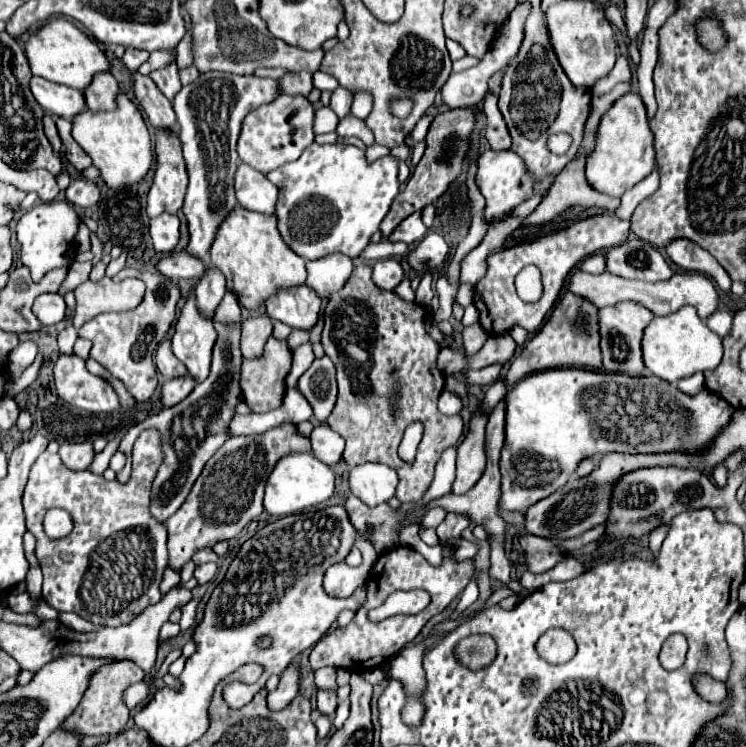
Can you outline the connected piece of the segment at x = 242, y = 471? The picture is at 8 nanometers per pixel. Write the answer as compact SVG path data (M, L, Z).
M293 425L269 429L263 435L229 437L225 445L207 461L185 503L167 521L169 567L181 573L183 565L205 547L237 537L255 517L263 513L263 487L279 457L293 451L311 451L307 437L299 435Z

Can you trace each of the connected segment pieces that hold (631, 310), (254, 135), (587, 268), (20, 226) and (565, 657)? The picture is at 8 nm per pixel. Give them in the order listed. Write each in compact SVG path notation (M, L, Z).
M619 301L611 307L599 309L599 335L601 335L601 353L605 371L643 375L645 365L641 359L641 337L651 317L653 313L635 301Z
M279 95L271 105L261 105L253 113L249 113L243 119L241 137L237 143L239 159L259 173L269 173L283 163L299 159L303 149L313 143L313 107L305 97L291 97L291 95Z
M591 255L591 257L583 259L579 267L581 267L585 273L599 275L605 271L605 257L603 257L603 255Z
M53 201L51 205L37 203L33 209L21 215L15 227L17 241L21 245L21 263L31 269L31 279L39 281L43 273L55 269L55 267L67 267L69 265L69 255L75 251L73 237L77 233L79 225L79 215L75 213L73 205L67 201Z
M549 629L537 641L537 649L545 661L559 665L569 661L575 655L575 641L565 629Z

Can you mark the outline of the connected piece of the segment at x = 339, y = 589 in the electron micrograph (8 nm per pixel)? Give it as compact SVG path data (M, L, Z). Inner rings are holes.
M345 561L331 565L327 569L323 587L333 597L349 597L359 585L363 585L369 577L369 571L363 571L361 567L349 567Z

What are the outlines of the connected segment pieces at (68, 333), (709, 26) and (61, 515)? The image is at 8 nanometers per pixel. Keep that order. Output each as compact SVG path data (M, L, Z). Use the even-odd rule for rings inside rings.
M73 325L65 327L61 333L59 333L59 351L63 355L73 355L73 345L77 341L77 329Z
M705 17L699 21L697 25L697 35L699 35L699 41L707 47L707 49L713 49L717 51L719 47L723 47L723 41L725 41L725 33L723 29L719 27L719 23L711 17Z
M49 511L45 521L43 521L43 527L45 527L45 533L47 537L51 539L63 539L71 533L73 529L73 519L67 511Z

